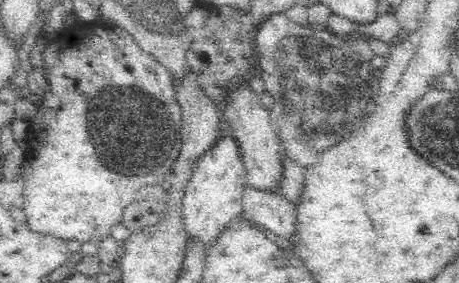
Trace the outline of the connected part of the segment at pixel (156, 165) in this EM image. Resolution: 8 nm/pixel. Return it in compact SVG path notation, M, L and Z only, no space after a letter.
M78 24L70 27L61 27L60 41L48 42L43 39L42 59L46 78L49 80L46 94L43 95L41 109L46 113L29 119L29 133L26 141L29 145L28 155L33 159L32 174L23 187L24 223L41 235L54 235L66 241L75 241L78 245L86 242L99 242L110 236L112 227L123 220L125 207L135 199L139 189L144 186L169 186L175 162L181 150L181 108L178 102L174 79L168 69L157 62L148 52L136 44L130 33L120 26L107 27L103 24Z

